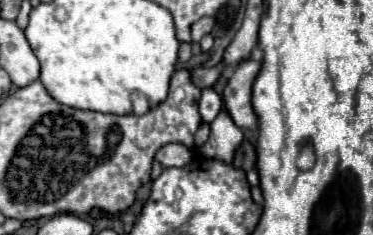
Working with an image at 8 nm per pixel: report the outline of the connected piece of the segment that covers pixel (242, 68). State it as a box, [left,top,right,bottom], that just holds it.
[223,60,261,128]

